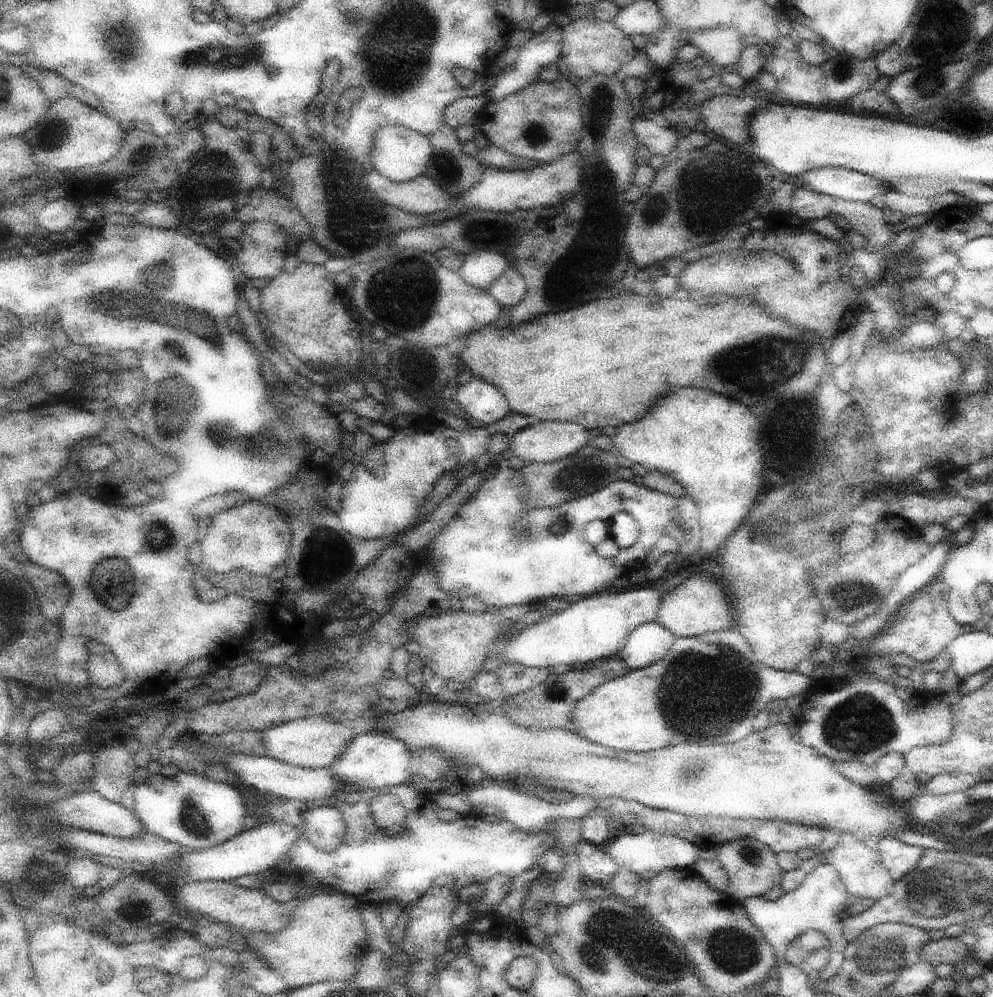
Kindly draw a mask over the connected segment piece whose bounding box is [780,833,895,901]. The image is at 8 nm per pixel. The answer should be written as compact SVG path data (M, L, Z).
M842 833L837 836L838 842L836 842L835 846L823 851L818 849L818 854L814 858L803 860L800 868L786 872L782 878L782 884L780 884L782 890L785 893L791 892L794 888L802 886L804 880L808 878L808 874L812 874L820 864L830 864L838 872L849 895L875 901L889 896L894 889L895 881L892 879L882 860L880 860L880 854L875 849L869 848L865 840L858 839L854 834Z

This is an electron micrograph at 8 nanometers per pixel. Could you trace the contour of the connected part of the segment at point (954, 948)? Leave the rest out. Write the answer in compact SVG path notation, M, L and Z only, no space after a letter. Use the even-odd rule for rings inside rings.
M947 937L928 942L922 950L922 958L936 967L943 963L958 965L966 958L968 951L968 946L959 937Z

